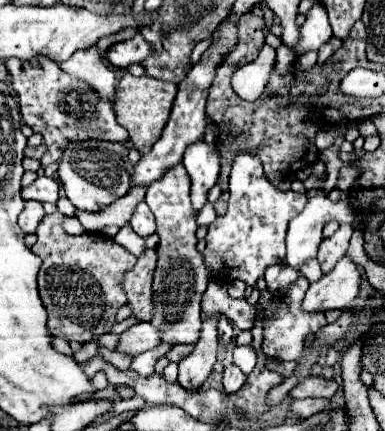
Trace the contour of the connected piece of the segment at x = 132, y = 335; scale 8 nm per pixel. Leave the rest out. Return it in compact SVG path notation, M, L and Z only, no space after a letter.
M138 323L120 335L120 345L116 351L128 353L128 355L138 355L148 349L154 349L160 343L162 343L160 329L156 329L150 323Z

